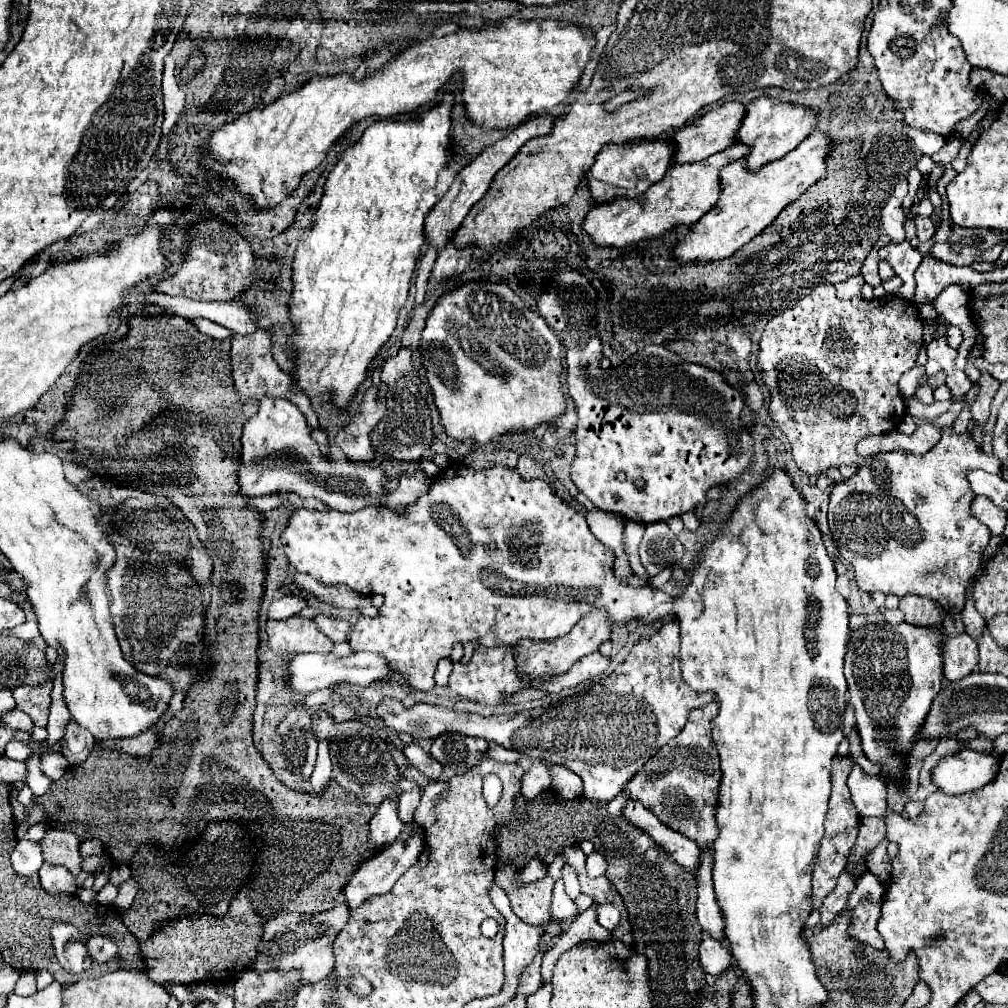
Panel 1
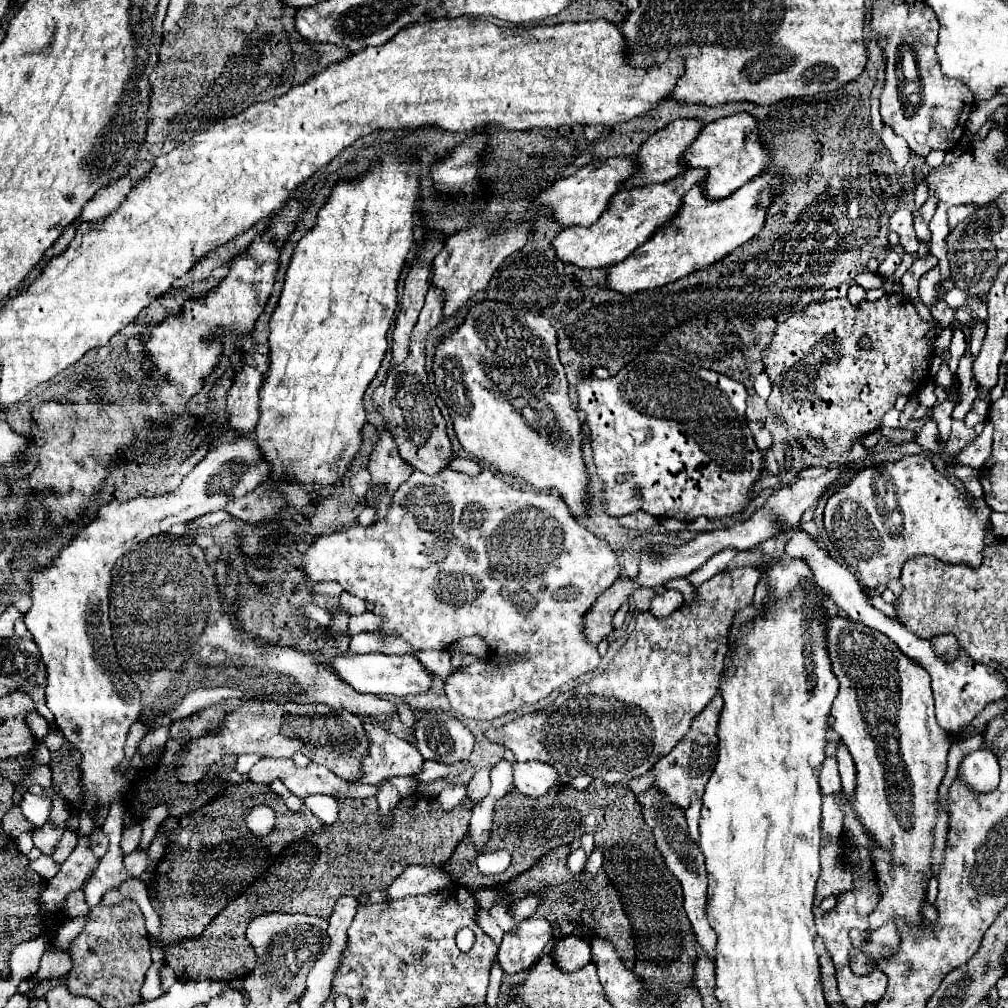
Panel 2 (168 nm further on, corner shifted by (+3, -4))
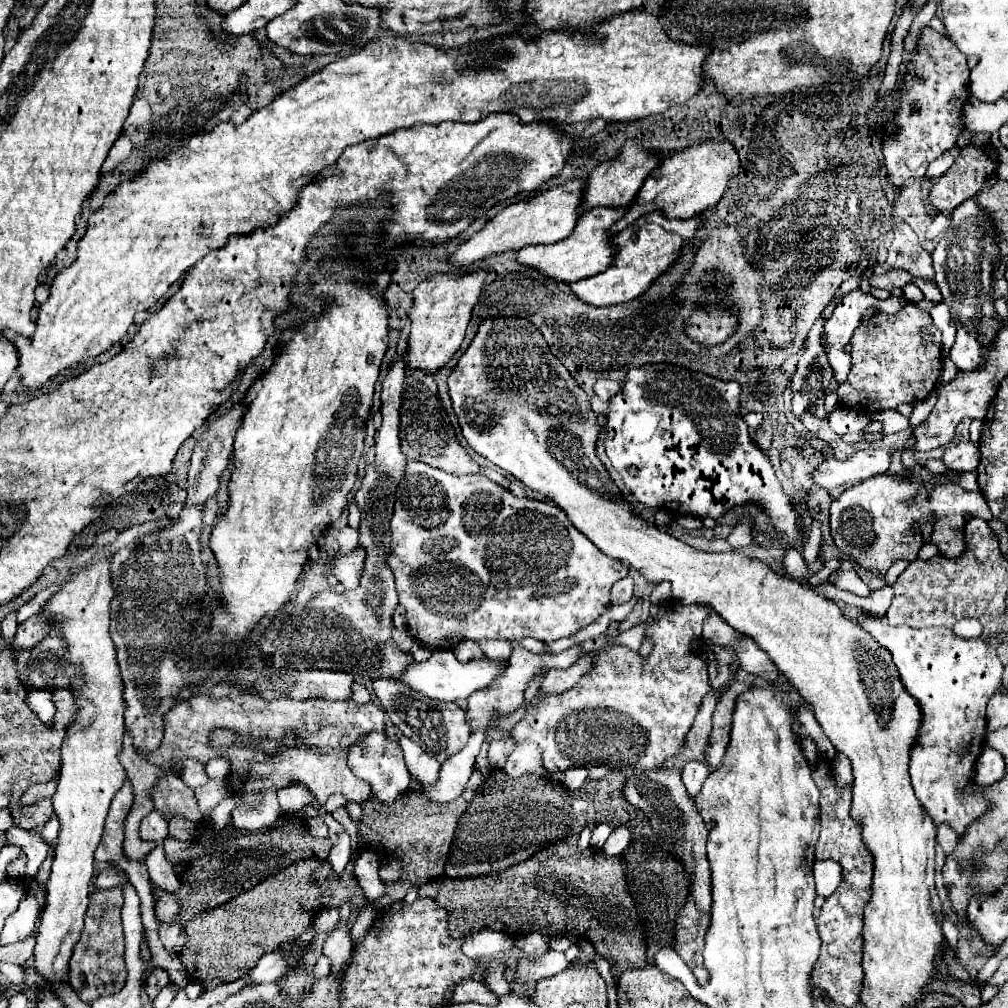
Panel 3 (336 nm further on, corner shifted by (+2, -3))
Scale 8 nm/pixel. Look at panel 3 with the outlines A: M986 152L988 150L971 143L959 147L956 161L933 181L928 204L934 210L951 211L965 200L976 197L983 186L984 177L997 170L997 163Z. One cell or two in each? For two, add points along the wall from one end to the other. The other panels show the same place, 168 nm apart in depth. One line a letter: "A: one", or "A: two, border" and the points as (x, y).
A: one

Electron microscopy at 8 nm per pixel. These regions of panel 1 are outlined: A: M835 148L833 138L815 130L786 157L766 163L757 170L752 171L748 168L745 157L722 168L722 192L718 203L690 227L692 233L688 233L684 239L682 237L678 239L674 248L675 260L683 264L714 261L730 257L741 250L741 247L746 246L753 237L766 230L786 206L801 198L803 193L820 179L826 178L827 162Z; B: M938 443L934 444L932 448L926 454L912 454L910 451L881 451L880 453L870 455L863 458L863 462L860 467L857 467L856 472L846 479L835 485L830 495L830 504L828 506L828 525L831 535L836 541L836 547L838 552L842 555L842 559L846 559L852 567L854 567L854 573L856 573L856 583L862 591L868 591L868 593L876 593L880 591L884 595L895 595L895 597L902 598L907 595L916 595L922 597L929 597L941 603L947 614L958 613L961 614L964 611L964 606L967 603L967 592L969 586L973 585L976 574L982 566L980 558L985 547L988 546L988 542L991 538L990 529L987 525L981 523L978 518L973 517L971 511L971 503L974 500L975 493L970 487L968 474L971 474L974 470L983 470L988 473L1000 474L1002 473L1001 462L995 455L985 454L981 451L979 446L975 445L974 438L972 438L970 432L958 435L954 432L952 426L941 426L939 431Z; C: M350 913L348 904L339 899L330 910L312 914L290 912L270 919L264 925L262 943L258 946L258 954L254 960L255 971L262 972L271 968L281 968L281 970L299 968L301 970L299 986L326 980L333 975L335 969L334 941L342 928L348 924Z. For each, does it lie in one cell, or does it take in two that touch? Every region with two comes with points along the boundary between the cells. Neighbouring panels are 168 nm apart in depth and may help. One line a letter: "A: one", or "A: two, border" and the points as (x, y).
A: one
B: one
C: one

